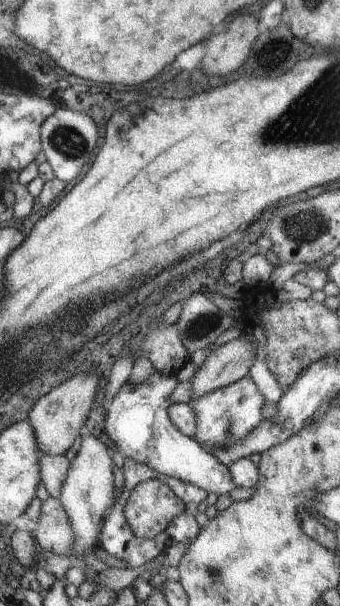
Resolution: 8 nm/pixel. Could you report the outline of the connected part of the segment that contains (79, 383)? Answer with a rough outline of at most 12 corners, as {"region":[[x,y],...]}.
{"region":[[86,372],[34,404],[40,452],[67,454],[88,420],[100,376]]}

